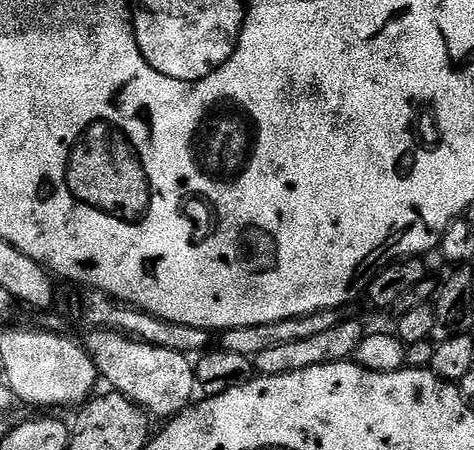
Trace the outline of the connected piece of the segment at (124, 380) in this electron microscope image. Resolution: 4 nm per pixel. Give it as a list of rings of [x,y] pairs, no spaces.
[[[95,329],[90,334],[85,347],[95,360],[95,368],[99,370],[100,376],[111,382],[112,392],[124,395],[129,401],[142,407],[148,416],[156,420],[170,420],[196,398],[195,368],[188,356],[173,353],[173,349],[161,349],[157,345],[141,343],[118,331]]]

